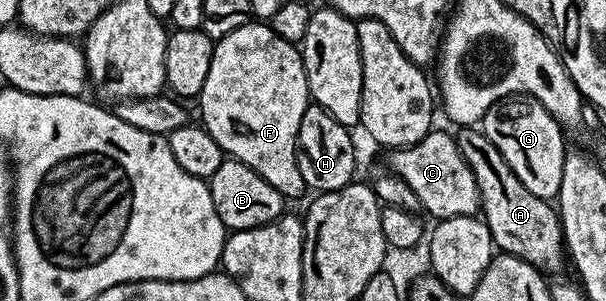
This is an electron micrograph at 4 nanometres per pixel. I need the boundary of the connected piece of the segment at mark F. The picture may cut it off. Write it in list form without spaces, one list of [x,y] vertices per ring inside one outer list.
[[[252,21],[248,25],[240,25],[240,29],[232,29],[232,33],[228,33],[225,37],[215,42],[214,52],[212,53],[212,66],[208,69],[208,81],[200,96],[200,102],[202,102],[202,119],[200,118],[200,123],[216,141],[216,145],[220,145],[222,152],[229,158],[238,159],[244,165],[251,167],[260,177],[264,177],[264,181],[268,181],[268,185],[272,185],[272,189],[280,192],[283,200],[290,201],[290,199],[300,198],[302,194],[307,194],[308,191],[304,177],[300,177],[298,134],[300,133],[300,117],[304,117],[304,109],[311,101],[308,81],[306,80],[306,70],[302,64],[301,50],[295,44],[284,41],[284,37],[276,34],[271,29],[269,22]]]

